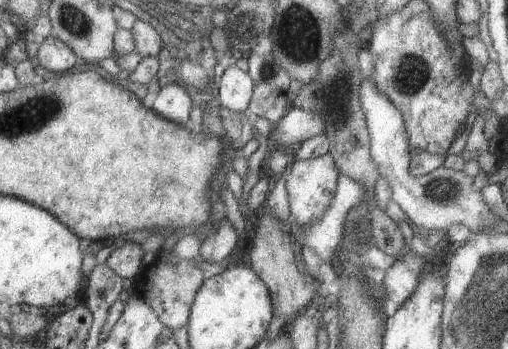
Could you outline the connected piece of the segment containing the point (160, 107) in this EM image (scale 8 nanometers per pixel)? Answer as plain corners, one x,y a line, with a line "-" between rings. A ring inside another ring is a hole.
173,83
161,89
152,108
159,115
185,125
187,121
191,121
191,111
195,106
194,97
188,86

